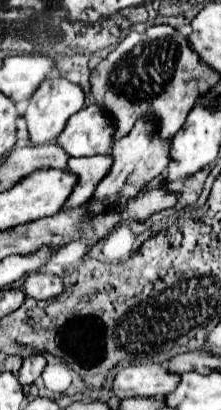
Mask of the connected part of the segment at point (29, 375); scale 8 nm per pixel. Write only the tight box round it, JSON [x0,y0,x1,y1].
[19,354,45,386]

